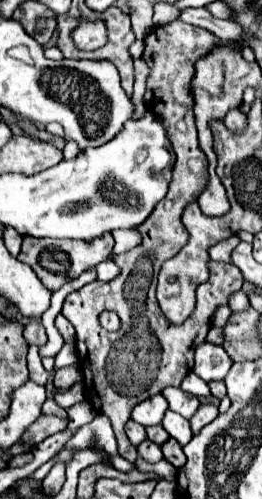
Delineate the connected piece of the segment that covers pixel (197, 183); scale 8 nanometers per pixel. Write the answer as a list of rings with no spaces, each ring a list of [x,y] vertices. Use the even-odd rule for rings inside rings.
[[[172,21],[164,27],[154,27],[150,31],[150,35],[144,39],[146,49],[142,59],[150,65],[150,77],[148,77],[148,97],[146,97],[146,105],[162,117],[162,121],[166,123],[168,129],[168,137],[172,141],[172,147],[176,151],[176,165],[172,169],[172,183],[170,183],[170,191],[168,195],[156,205],[154,213],[150,213],[150,217],[136,229],[142,237],[142,243],[126,253],[120,255],[112,255],[112,261],[120,267],[120,275],[114,277],[112,281],[104,283],[104,281],[92,281],[88,285],[84,285],[82,289],[70,293],[64,301],[62,307],[62,315],[74,325],[76,329],[76,351],[78,351],[78,363],[84,371],[84,395],[86,401],[92,403],[92,407],[104,415],[110,417],[116,439],[118,439],[118,451],[124,459],[128,461],[136,461],[138,451],[134,445],[130,445],[126,433],[124,433],[124,425],[130,419],[130,411],[134,409],[134,405],[138,405],[144,399],[150,399],[152,395],[162,393],[166,387],[174,385],[178,387],[182,377],[192,369],[194,365],[194,351],[198,347],[198,343],[206,341],[206,333],[212,327],[212,315],[218,307],[228,305],[230,295],[234,295],[236,291],[242,289],[242,273],[240,269],[236,269],[234,265],[224,262],[216,262],[210,260],[210,279],[202,285],[196,287],[196,311],[182,323],[182,325],[172,325],[158,309],[158,301],[156,301],[156,279],[158,279],[158,271],[160,265],[164,261],[168,261],[170,257],[174,257],[188,241],[188,231],[182,225],[182,213],[186,209],[186,205],[190,201],[196,201],[202,193],[202,189],[206,189],[206,181],[208,181],[208,173],[206,173],[206,155],[202,155],[200,145],[198,145],[198,131],[196,131],[196,123],[194,123],[194,95],[190,93],[190,85],[194,79],[194,65],[198,59],[206,57],[206,53],[210,49],[216,49],[222,39],[218,39],[214,33],[210,33],[204,27],[196,27],[196,25],[186,25],[182,21]],[[102,311],[116,311],[122,327],[118,331],[106,331],[100,325],[100,313]]]

